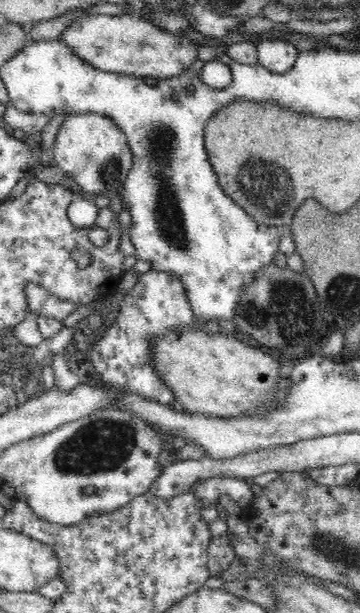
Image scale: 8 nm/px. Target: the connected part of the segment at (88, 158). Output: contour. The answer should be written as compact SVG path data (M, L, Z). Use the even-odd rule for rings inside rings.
M72 114L65 117L54 142L53 160L88 194L108 194L119 188L133 166L132 149L117 124L103 114Z

